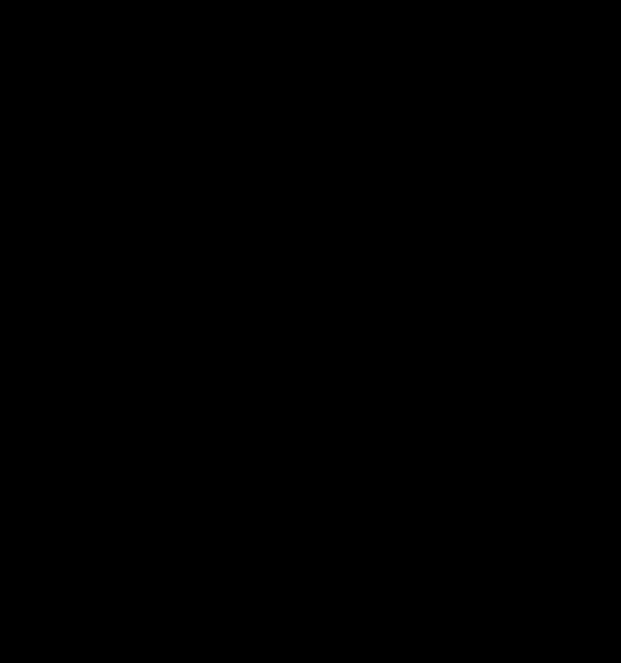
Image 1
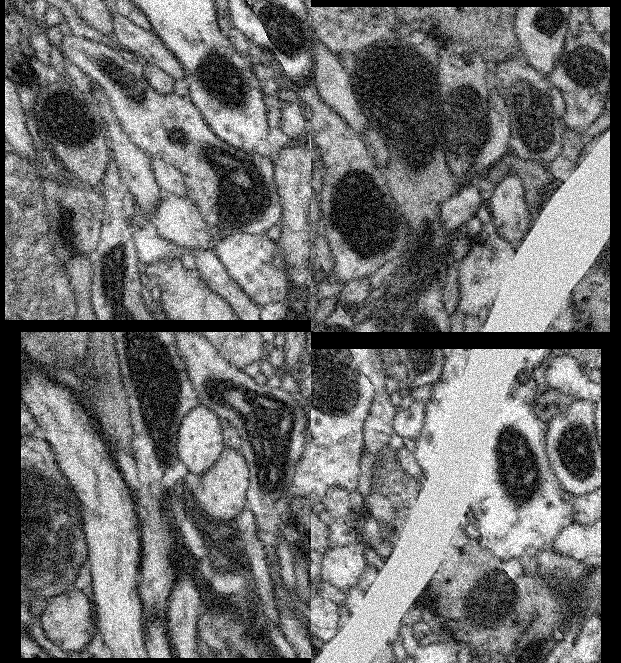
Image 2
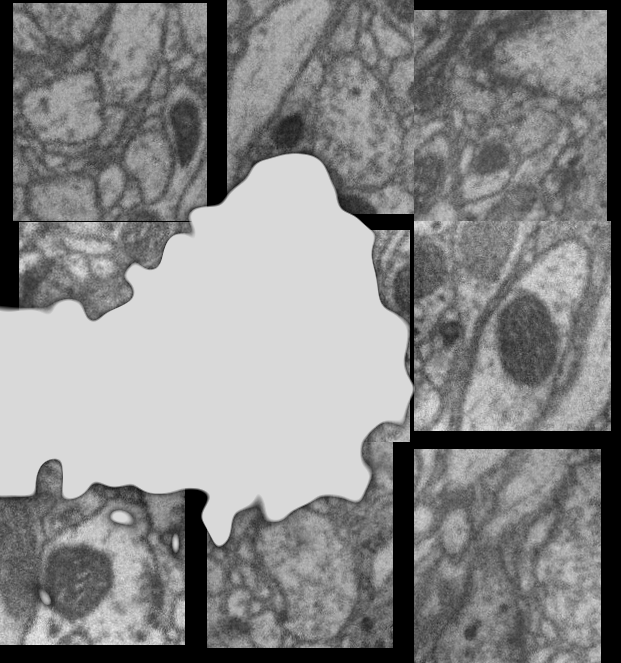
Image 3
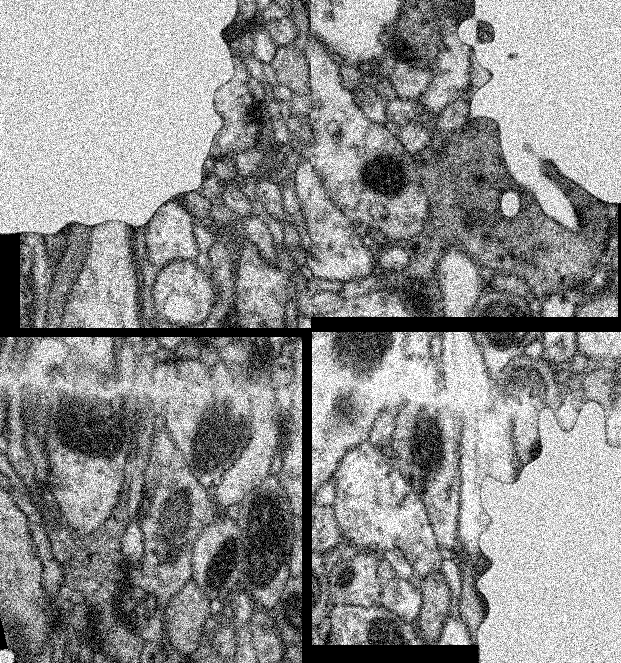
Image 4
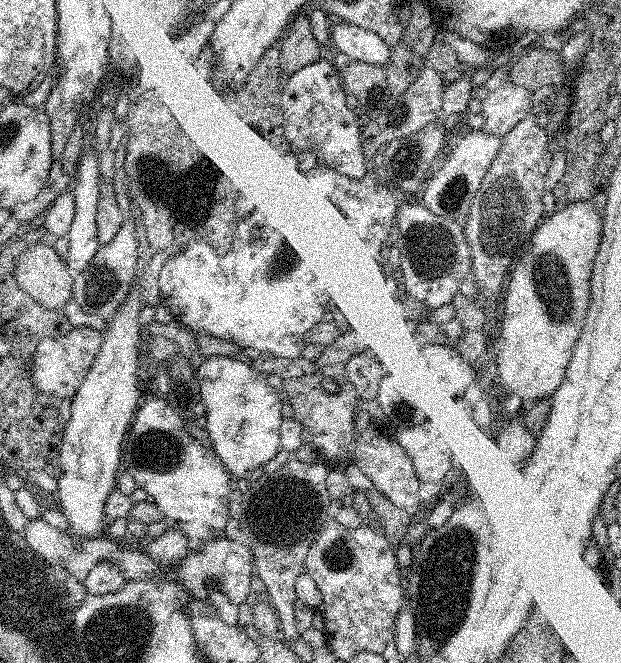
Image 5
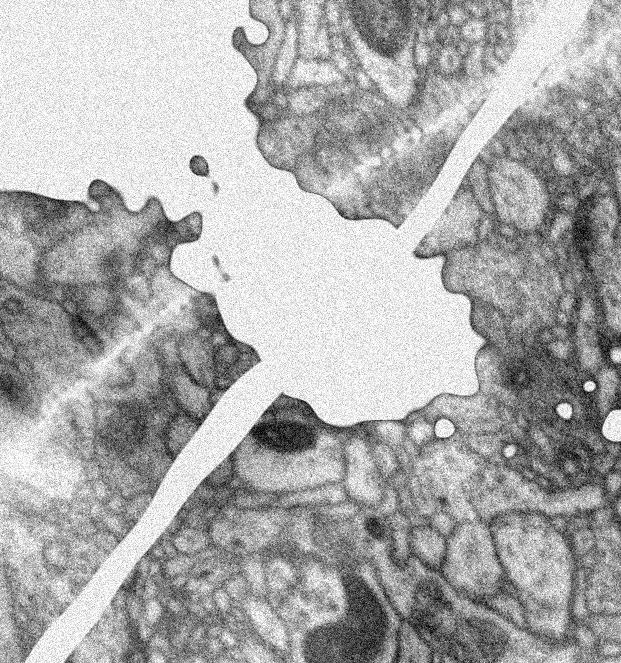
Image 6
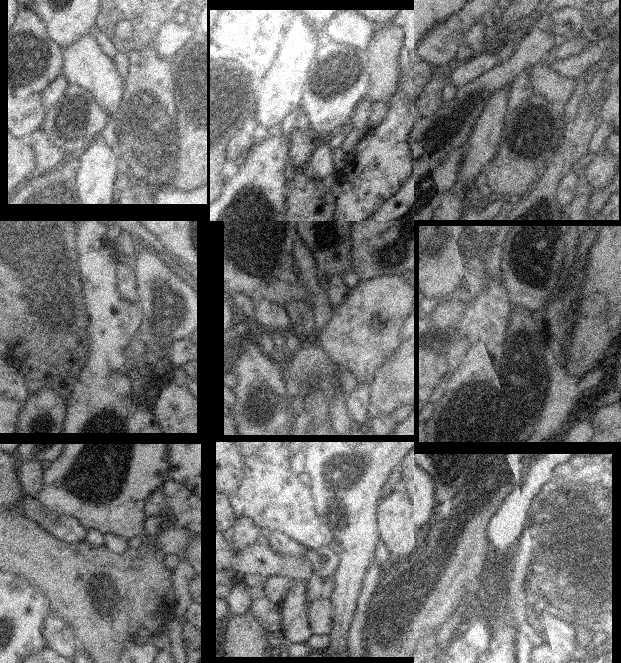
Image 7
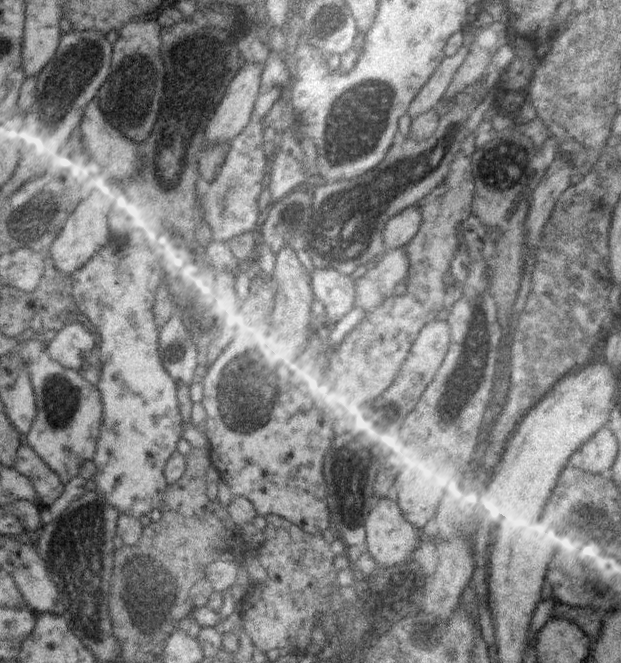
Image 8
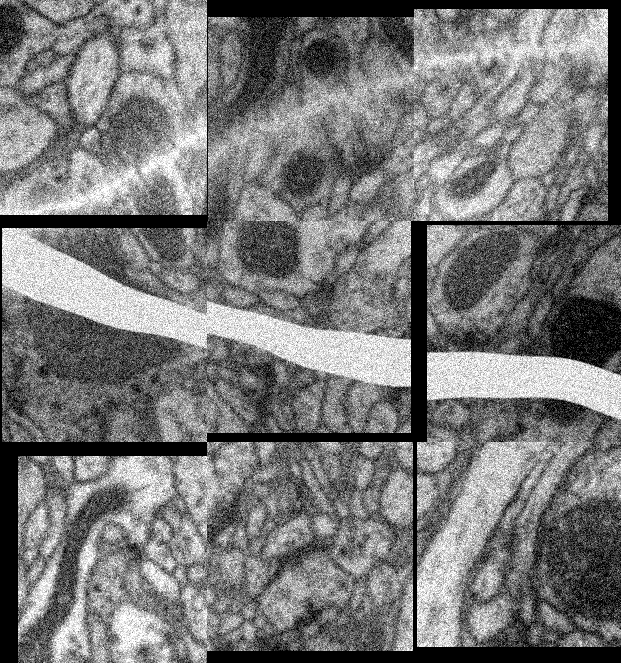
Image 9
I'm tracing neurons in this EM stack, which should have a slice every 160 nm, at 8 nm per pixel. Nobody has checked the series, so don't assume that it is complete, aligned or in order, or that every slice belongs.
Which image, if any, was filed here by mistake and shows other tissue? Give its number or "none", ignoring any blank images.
6

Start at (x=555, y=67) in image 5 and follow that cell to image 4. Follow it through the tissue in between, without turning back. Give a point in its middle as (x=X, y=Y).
(x=185, y=614)

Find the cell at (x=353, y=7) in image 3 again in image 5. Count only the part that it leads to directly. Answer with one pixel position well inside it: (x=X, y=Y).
(x=300, y=48)

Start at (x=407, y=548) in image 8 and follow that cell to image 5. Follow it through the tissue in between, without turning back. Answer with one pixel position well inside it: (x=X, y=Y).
(x=430, y=445)

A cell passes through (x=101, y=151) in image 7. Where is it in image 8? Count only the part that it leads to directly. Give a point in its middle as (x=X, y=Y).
(x=86, y=232)

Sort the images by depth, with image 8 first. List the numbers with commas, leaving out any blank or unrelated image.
8, 2, 7, 9, 4, 3, 5

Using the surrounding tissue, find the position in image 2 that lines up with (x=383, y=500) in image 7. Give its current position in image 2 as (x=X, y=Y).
(x=237, y=453)

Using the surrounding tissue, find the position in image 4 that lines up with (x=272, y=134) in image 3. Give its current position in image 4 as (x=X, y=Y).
(x=456, y=459)

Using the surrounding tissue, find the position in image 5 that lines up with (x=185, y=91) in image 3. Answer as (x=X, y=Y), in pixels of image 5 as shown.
(x=124, y=122)

